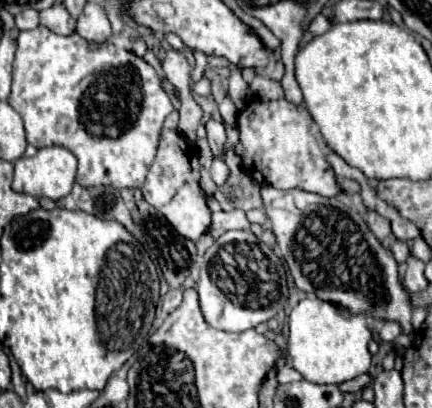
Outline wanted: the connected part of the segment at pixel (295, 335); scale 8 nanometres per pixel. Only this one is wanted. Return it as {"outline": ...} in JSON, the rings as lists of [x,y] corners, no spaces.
{"outline":[[[319,298],[301,300],[289,316],[287,352],[291,356],[291,366],[313,384],[341,384],[365,374],[371,366],[371,354],[367,350],[369,340],[371,332],[363,314],[353,316],[347,310]]]}

